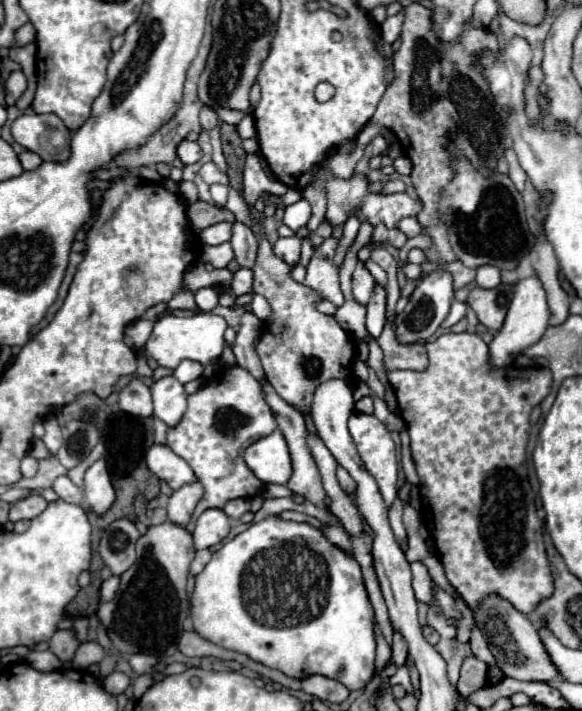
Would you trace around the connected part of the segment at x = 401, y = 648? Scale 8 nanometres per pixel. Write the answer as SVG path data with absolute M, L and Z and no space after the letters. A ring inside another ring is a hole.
M394 629L394 641L392 641L392 661L400 667L400 665L404 665L404 663L406 663L406 659L408 659L408 643L406 643L406 639L402 637L402 633Z

